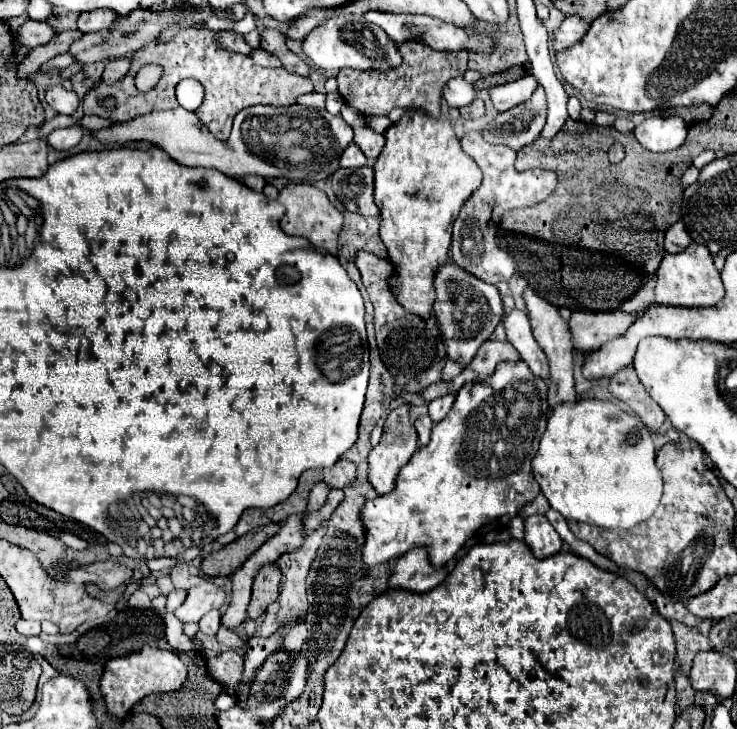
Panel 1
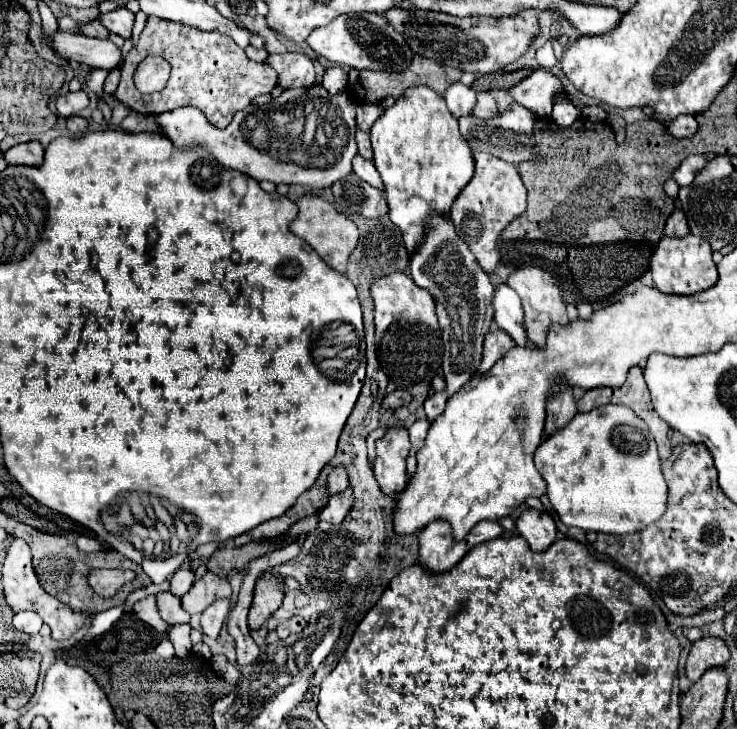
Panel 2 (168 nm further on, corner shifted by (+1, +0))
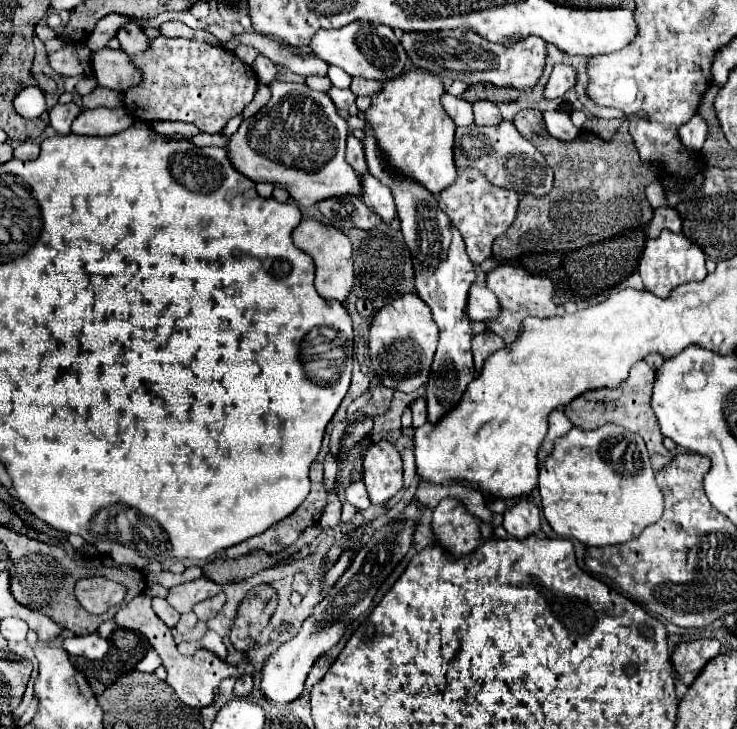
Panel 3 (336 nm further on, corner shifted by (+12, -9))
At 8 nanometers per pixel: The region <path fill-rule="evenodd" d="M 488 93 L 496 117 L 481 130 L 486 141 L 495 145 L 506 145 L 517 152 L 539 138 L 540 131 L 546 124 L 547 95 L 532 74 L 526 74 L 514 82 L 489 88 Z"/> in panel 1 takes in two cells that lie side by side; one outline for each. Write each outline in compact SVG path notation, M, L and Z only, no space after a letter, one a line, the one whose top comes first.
M526 74L517 81L489 88L491 107L496 115L513 109L519 103L528 101L532 93L535 93L536 87L539 87L536 78L532 77L532 74Z
M542 86L536 87L528 101L497 114L482 128L482 136L492 144L506 145L515 152L520 151L539 138L546 124L546 103L545 89Z

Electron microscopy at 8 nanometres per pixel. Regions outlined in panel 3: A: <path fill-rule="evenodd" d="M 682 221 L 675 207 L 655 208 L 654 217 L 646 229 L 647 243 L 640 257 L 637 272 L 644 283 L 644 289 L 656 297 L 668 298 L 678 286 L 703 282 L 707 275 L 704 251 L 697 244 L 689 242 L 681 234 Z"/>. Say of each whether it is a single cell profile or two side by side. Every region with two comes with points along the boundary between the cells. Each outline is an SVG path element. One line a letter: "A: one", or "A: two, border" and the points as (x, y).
A: two, border (680, 233), (664, 229), (656, 237), (648, 238)

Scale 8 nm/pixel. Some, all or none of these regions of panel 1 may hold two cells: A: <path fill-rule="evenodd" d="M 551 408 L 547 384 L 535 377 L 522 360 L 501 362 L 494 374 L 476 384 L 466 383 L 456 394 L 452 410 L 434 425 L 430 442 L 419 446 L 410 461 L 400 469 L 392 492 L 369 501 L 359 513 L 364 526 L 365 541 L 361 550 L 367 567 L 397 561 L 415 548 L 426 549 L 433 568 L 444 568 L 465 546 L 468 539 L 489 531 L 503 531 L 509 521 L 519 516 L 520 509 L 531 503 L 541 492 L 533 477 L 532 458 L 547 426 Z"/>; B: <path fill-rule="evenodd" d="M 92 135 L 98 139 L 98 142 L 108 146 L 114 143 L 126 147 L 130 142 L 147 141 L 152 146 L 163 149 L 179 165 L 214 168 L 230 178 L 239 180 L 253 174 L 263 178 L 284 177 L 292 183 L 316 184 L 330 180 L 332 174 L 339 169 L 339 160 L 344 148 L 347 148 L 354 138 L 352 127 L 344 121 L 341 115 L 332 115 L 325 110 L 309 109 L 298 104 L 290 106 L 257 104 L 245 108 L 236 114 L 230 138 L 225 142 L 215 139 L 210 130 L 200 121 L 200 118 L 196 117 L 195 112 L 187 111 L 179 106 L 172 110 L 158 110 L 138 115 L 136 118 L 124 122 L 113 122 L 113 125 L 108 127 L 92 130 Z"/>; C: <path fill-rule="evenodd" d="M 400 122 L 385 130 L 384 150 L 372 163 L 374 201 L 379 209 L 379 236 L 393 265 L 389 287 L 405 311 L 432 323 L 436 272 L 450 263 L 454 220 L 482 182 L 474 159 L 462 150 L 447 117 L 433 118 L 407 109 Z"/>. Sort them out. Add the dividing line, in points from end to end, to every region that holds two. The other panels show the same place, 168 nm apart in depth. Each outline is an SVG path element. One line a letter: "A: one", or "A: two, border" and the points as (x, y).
A: one
B: one
C: one

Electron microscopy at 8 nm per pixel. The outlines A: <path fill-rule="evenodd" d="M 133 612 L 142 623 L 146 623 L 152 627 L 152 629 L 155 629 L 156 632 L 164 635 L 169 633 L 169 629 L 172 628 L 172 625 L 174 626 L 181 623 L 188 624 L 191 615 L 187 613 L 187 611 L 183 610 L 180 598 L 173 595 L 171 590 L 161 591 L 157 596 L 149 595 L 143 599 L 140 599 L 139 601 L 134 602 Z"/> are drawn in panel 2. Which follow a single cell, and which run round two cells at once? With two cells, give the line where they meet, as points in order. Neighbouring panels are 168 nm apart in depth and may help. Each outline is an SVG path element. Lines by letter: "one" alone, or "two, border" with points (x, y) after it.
A: two, border (156, 596), (158, 613), (171, 625)

